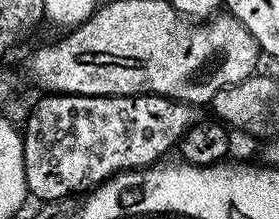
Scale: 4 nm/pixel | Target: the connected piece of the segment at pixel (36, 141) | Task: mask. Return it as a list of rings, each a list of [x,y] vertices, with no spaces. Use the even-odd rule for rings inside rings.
[[[44,94],[22,130],[27,193],[40,202],[60,202],[72,192],[97,187],[118,172],[145,169],[177,145],[197,121],[195,112],[193,105],[160,95]]]

